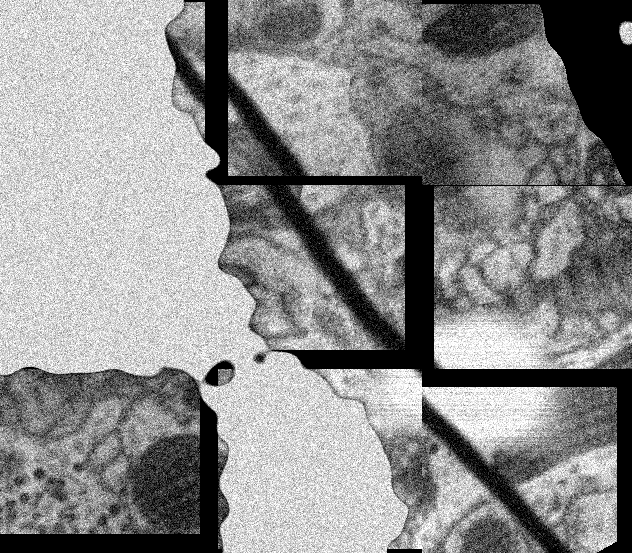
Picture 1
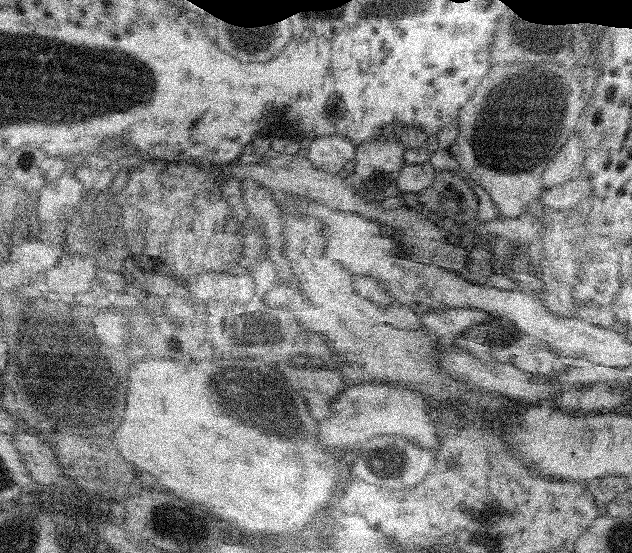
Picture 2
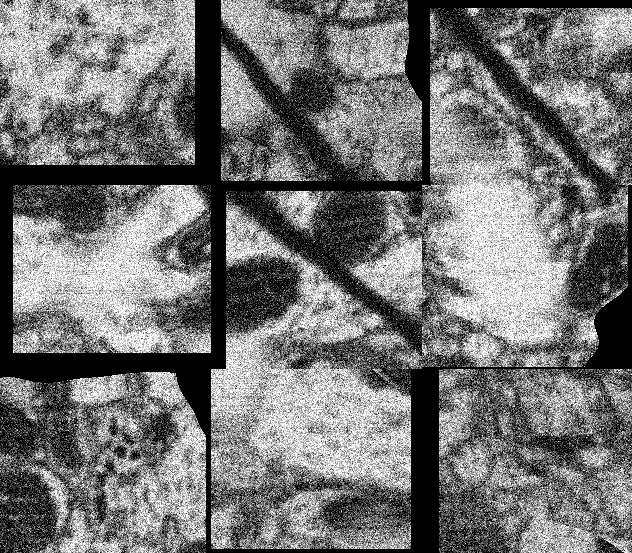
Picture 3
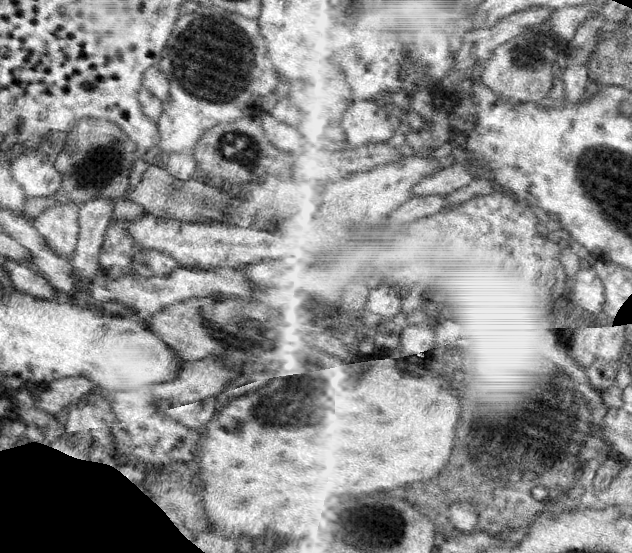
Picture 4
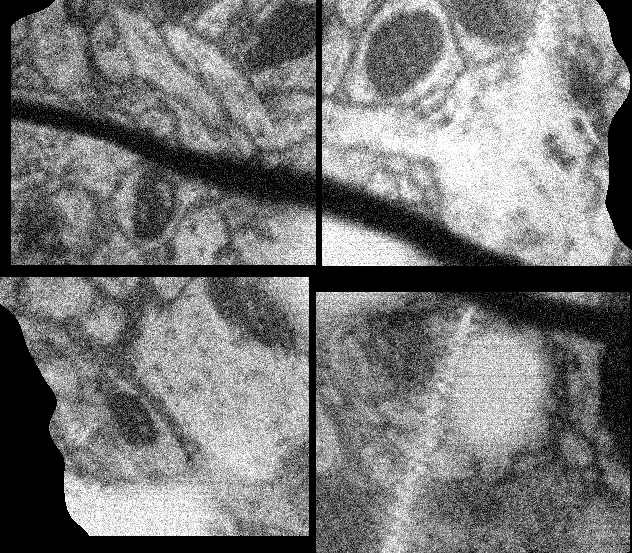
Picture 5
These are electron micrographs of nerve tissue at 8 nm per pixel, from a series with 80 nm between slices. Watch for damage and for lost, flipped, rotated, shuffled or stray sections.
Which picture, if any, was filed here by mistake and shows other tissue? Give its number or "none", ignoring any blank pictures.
none

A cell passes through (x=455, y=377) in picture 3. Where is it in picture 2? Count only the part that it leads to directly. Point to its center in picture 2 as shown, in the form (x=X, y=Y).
(x=64, y=193)

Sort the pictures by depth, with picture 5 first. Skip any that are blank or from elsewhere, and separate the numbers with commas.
5, 3, 2, 1, 4

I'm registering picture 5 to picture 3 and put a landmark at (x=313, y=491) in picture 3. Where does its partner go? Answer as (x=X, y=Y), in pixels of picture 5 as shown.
(x=178, y=454)

